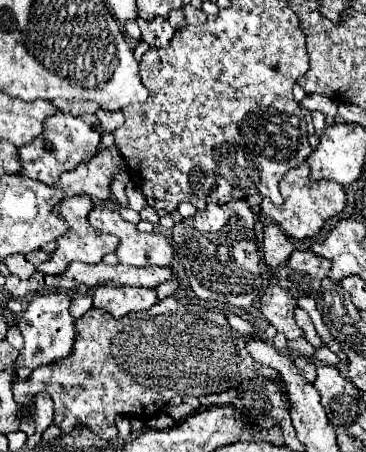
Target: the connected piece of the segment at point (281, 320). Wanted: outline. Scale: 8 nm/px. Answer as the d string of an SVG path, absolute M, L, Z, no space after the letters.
M268 284L264 296L260 298L260 310L264 318L282 334L286 334L288 340L300 338L302 330L294 322L294 308L296 300L288 290L280 288L278 284Z

